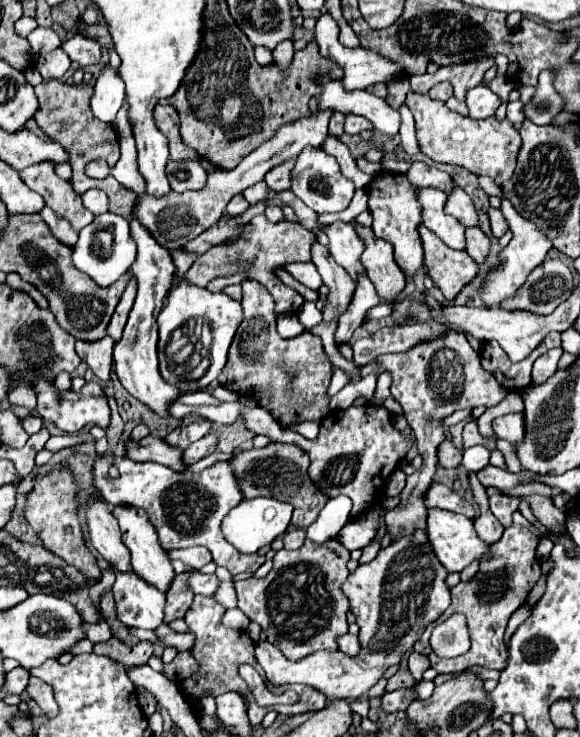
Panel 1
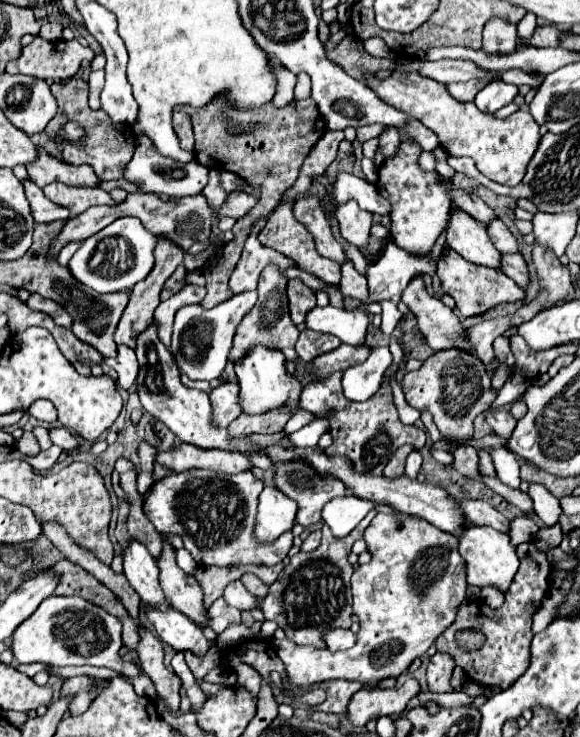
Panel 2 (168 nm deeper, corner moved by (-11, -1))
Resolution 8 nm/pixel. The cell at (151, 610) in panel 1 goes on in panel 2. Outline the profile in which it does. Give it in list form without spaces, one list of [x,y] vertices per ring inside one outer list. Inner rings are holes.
[[[143,607],[149,621],[155,625],[155,631],[163,643],[173,647],[175,651],[191,651],[193,655],[205,655],[211,647],[211,643],[205,639],[203,631],[187,619],[183,613],[171,609],[171,611],[151,611],[149,607]]]

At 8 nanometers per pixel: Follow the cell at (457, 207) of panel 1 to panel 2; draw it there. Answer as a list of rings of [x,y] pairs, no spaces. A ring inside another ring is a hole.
[[[495,219],[495,223],[491,223],[491,227],[487,227],[487,233],[491,235],[491,241],[495,243],[495,247],[501,253],[519,253],[519,243],[511,235],[511,231],[505,227],[503,221]]]

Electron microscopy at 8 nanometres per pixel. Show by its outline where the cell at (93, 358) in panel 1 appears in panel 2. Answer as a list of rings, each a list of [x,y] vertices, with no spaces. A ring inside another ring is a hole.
[[[119,345],[119,355],[115,359],[105,359],[105,363],[117,371],[117,383],[123,389],[129,389],[135,383],[139,375],[139,361],[133,349],[129,349],[127,345]]]

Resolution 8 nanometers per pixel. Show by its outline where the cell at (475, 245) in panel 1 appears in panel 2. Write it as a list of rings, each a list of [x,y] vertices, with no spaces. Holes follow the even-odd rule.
[[[503,255],[503,273],[511,277],[519,287],[527,287],[531,281],[523,255]]]

